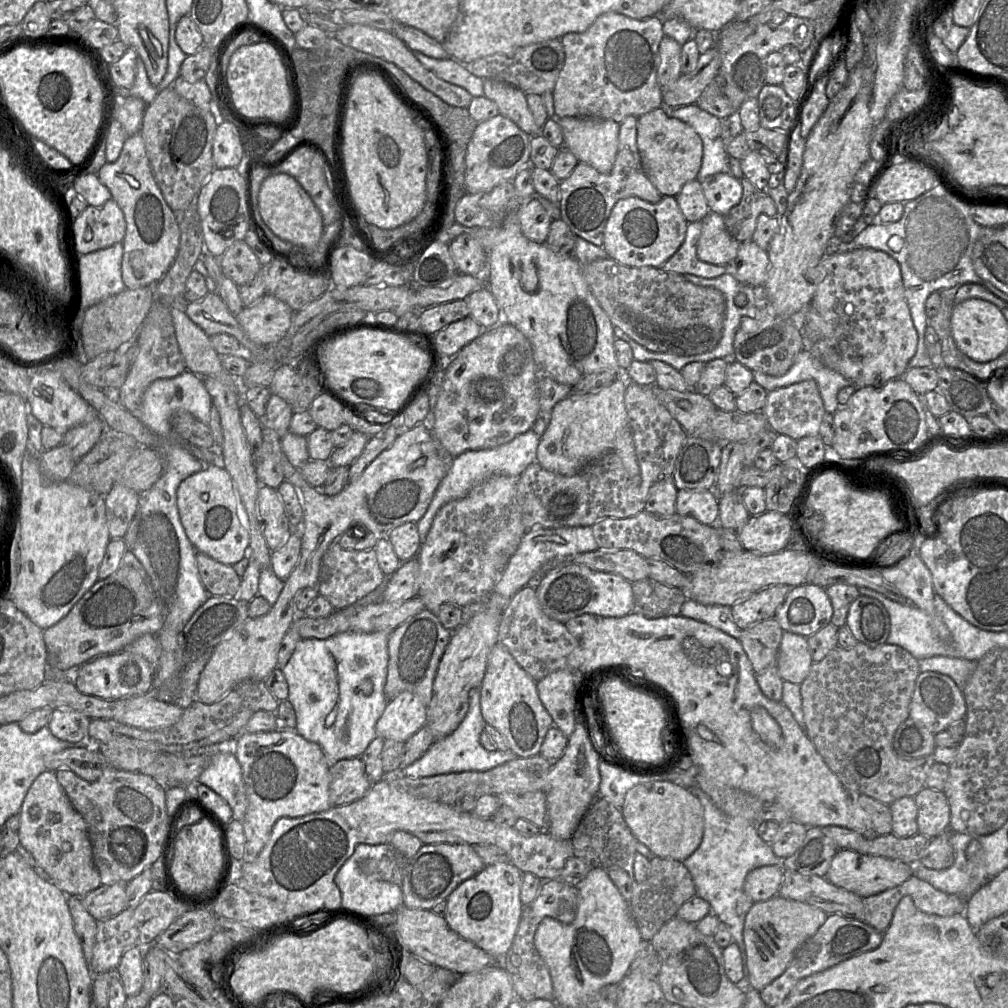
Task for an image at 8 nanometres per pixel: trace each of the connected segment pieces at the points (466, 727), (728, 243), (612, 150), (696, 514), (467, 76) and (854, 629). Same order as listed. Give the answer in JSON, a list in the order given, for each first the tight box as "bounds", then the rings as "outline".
[{"bounds":[400,687,518,778],"outline":[[[480,687],[470,691],[470,705],[466,716],[458,728],[446,737],[437,739],[428,751],[411,765],[401,768],[400,773],[411,778],[432,777],[449,773],[487,771],[518,758],[512,751],[487,751],[480,743],[480,735],[485,729],[481,712]]]},{"bounds":[698,211,740,266],"outline":[[[709,211],[701,222],[698,259],[713,265],[730,266],[737,256],[740,242],[728,232],[724,216]]]},{"bounds":[558,117,620,173],"outline":[[[563,117],[558,119],[564,137],[564,147],[569,149],[580,162],[585,162],[600,173],[609,173],[618,151],[620,124],[596,117]]]},{"bounds":[676,490,719,525],"outline":[[[678,490],[676,513],[690,516],[706,525],[716,524],[719,516],[719,500],[714,490]]]},{"bounds":[415,53,484,97],"outline":[[[415,53],[415,57],[438,78],[466,89],[473,97],[484,95],[484,81],[469,70],[470,65],[459,64],[453,59],[434,59],[421,53]]]},{"bounds":[845,595,890,647],"outline":[[[859,595],[849,606],[845,626],[858,642],[876,647],[886,643],[890,618],[881,602]]]}]

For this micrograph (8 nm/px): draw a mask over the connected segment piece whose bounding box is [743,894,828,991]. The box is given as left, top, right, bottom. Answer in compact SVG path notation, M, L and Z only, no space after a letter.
M775 895L769 900L754 902L748 911L743 929L747 977L758 991L787 969L798 949L824 924L828 914L808 903Z

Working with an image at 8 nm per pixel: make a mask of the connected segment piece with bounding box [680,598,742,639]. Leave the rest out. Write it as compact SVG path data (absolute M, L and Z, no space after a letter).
M687 598L682 605L680 615L704 622L736 639L741 637L742 630L733 620L731 606L706 605Z

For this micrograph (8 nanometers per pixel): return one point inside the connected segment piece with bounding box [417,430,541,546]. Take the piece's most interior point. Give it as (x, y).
(469, 469)

